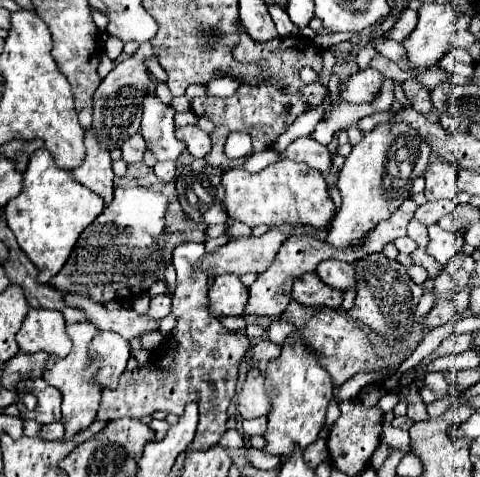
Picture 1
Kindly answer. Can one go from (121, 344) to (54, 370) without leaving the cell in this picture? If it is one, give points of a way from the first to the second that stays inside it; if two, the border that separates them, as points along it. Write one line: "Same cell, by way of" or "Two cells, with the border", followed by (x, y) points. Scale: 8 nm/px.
Two cells, with the border (100, 331), (91, 341), (90, 356), (92, 360), (100, 361), (99, 370), (98, 373), (95, 373), (94, 380), (99, 385), (100, 390), (102, 390)

